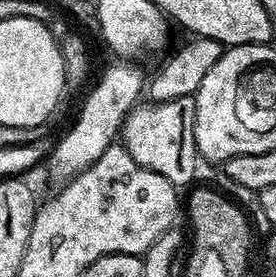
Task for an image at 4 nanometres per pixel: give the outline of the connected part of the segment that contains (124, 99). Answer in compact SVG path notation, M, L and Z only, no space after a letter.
M127 60L116 61L116 66L111 66L99 78L99 83L91 90L91 95L83 102L83 107L79 110L79 119L71 126L71 131L64 136L63 139L54 143L53 149L46 159L47 174L55 181L55 184L63 184L68 180L80 174L85 168L89 168L101 156L101 152L105 152L105 148L109 148L122 131L123 120L131 113L133 107L140 101L139 93L142 95L145 90L145 74L138 70L138 65L132 64Z

